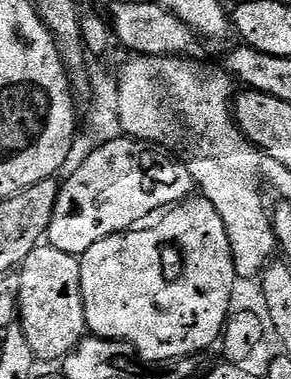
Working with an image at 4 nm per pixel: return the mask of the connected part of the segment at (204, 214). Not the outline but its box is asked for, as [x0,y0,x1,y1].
[81,197,239,363]

